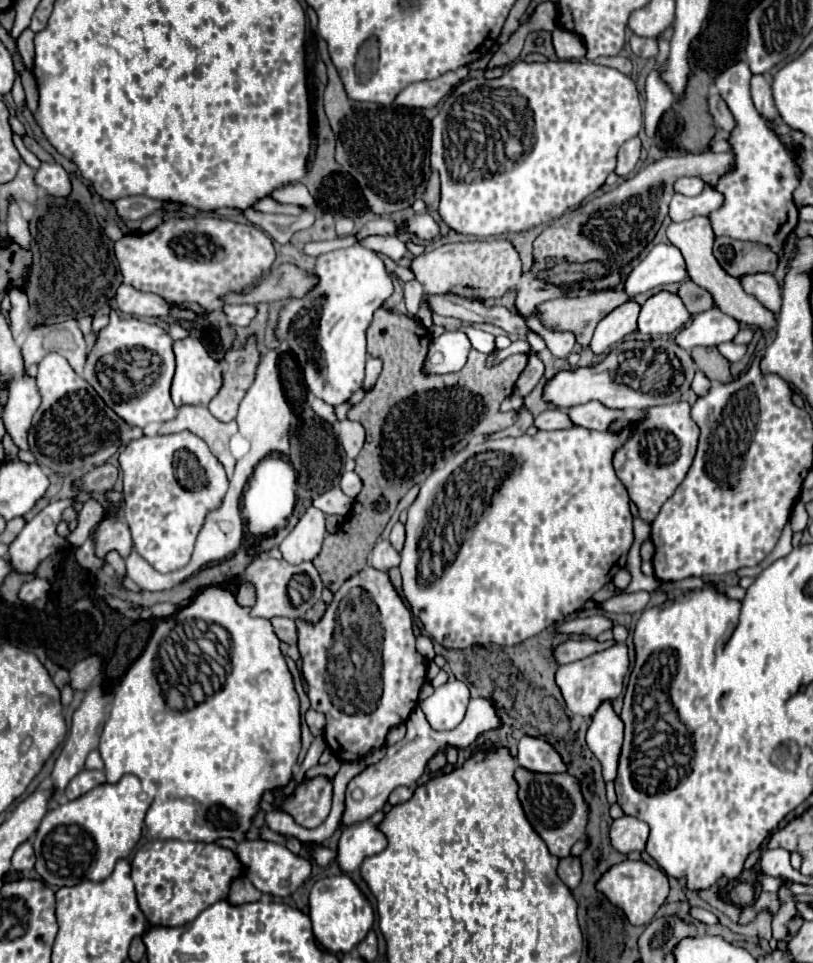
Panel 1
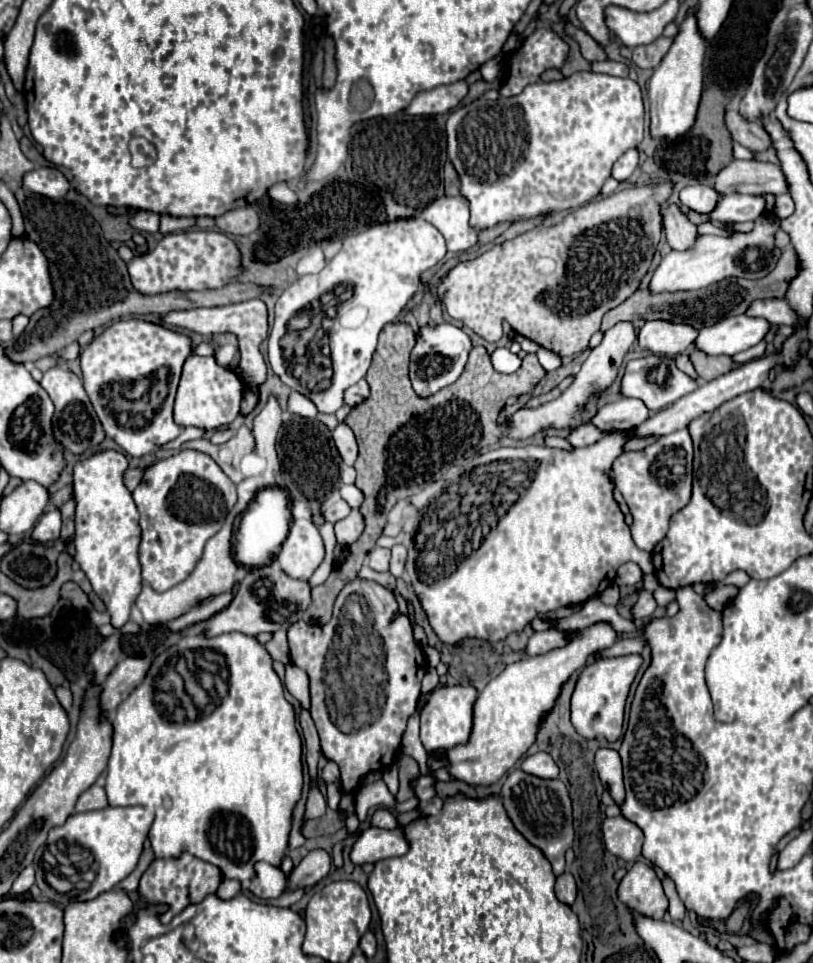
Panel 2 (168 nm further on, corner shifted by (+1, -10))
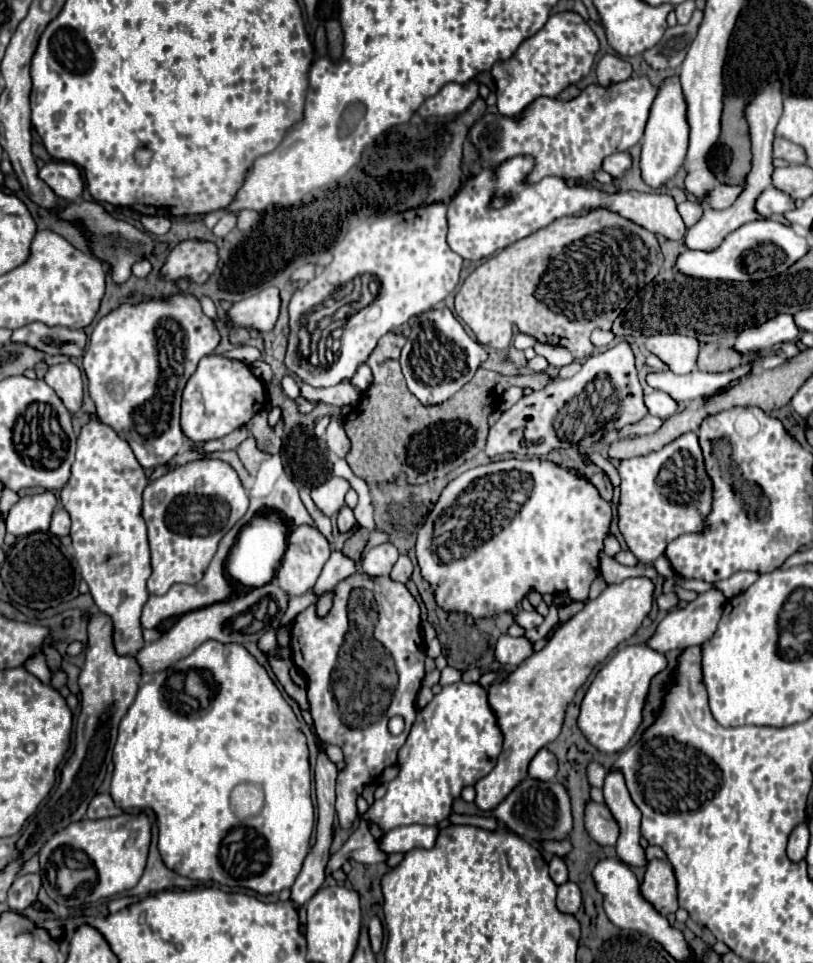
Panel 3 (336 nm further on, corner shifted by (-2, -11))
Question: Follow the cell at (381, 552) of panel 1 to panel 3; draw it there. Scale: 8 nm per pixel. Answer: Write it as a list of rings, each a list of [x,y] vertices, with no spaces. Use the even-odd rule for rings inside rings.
[[[383,543],[379,547],[373,547],[363,559],[363,573],[371,575],[371,577],[389,575],[397,557],[399,557],[399,553],[397,553],[395,545],[391,545],[391,543]]]

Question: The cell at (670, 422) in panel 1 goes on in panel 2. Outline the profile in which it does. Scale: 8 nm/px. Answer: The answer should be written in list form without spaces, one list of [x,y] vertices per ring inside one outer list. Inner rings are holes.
[[[688,428],[658,438],[640,452],[624,452],[612,466],[616,488],[622,492],[634,518],[632,540],[640,550],[650,552],[666,534],[668,518],[684,508],[692,490],[692,438]]]

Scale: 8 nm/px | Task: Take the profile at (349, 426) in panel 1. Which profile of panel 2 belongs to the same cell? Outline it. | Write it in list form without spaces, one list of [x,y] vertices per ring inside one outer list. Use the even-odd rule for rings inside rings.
[[[338,424],[338,428],[332,432],[332,438],[334,438],[334,442],[336,442],[338,452],[342,454],[344,464],[354,466],[356,456],[358,456],[358,444],[356,444],[354,432],[352,432],[346,424]]]

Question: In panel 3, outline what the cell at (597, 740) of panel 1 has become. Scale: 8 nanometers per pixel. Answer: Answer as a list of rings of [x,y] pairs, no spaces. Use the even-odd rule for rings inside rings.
[[[609,773],[603,785],[605,805],[611,809],[617,825],[619,825],[619,839],[617,839],[617,857],[631,865],[631,867],[645,867],[647,857],[645,849],[641,847],[641,811],[629,797],[625,781],[617,773]]]

